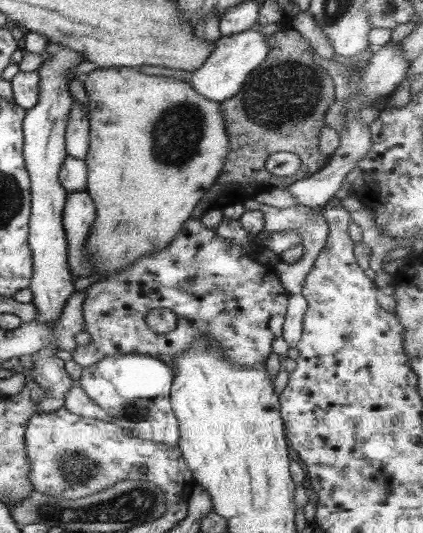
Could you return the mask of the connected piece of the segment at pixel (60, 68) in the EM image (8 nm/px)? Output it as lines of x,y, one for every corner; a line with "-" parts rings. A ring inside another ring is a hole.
48,42
49,58
43,61
36,71
39,74
39,100
23,118
24,147
23,156
25,168
30,178
30,217
28,243
32,250
33,274
28,286
33,293
33,303
38,310
37,322
44,325
54,325
67,299
76,290
75,276
71,274
67,265
67,239
62,225
63,209
68,195
61,186
58,176
63,161
68,157
66,151
65,130
67,117
74,105
74,98
69,91
68,77
70,70
84,62
79,52
69,50
67,46
59,46
55,42

